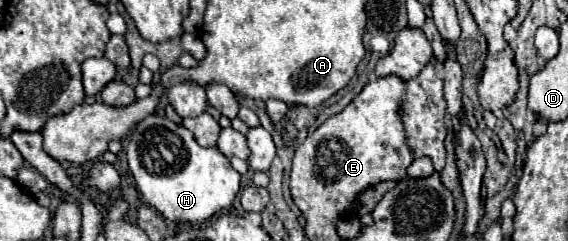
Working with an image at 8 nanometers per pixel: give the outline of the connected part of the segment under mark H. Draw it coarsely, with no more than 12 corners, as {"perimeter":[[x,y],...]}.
{"perimeter":[[164,114],[132,128],[128,166],[172,222],[230,208],[240,174]]}

